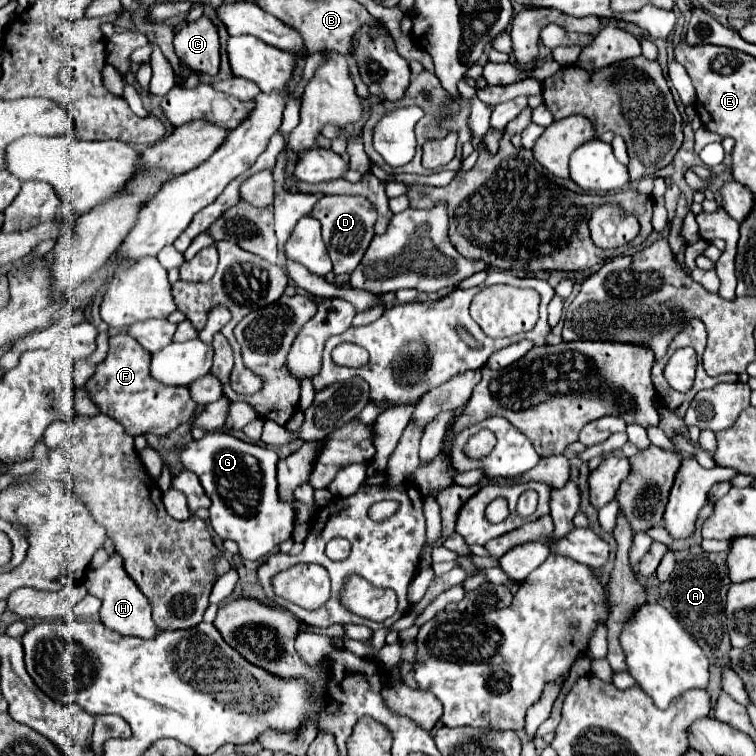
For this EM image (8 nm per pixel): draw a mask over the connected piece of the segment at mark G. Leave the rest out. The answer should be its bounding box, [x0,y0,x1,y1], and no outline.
[181,432,293,560]

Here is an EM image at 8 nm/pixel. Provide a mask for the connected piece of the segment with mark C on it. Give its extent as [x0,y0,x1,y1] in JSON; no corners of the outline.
[173,16,221,76]

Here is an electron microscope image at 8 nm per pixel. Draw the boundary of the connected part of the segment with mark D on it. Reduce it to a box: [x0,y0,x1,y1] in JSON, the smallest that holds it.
[311,196,377,274]

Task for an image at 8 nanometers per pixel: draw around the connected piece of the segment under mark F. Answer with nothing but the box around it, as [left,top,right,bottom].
[87,332,197,436]

